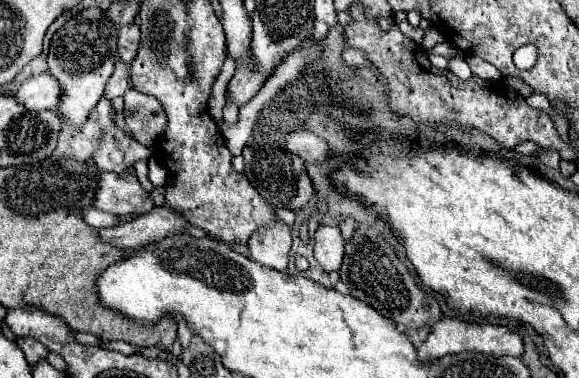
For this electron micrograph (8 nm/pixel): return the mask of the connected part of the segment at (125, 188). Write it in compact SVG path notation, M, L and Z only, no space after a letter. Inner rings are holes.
M95 170L97 194L93 198L93 206L103 212L111 212L115 216L127 216L131 212L145 214L153 208L147 192L141 188L137 176L129 172L103 172Z

